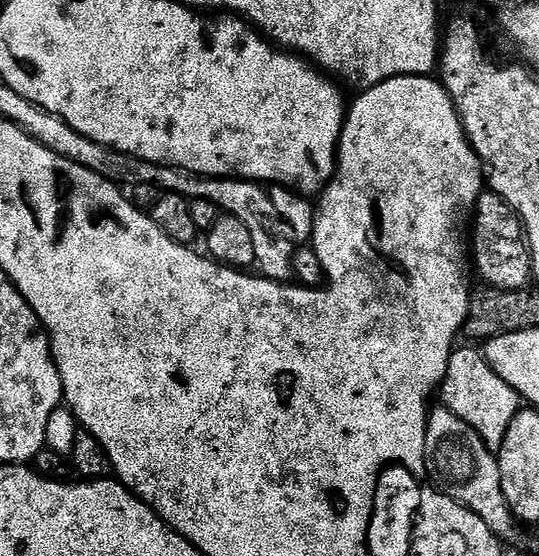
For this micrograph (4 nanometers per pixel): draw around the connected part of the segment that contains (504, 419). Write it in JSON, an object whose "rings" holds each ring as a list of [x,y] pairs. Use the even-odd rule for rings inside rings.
{"rings":[[[462,346],[453,351],[448,361],[447,375],[440,386],[441,396],[445,409],[466,420],[493,450],[500,448],[514,416],[519,414],[522,406],[519,394],[495,374],[483,353],[478,348],[462,348]]]}

